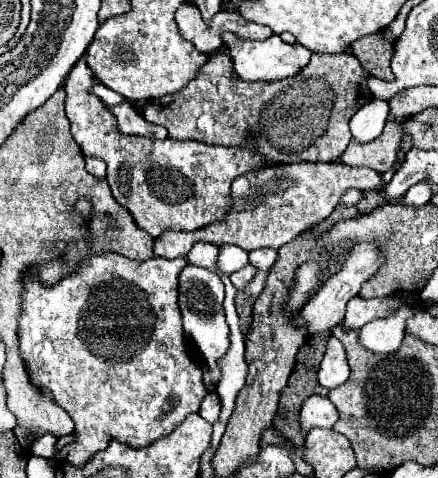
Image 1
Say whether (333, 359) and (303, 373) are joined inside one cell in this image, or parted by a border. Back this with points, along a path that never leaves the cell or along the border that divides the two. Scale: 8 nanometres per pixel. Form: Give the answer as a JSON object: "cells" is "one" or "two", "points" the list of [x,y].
{"cells":"two","points":[[328,336],[328,341],[326,342],[326,349],[321,364],[319,365],[318,382],[326,390],[329,390]]}

